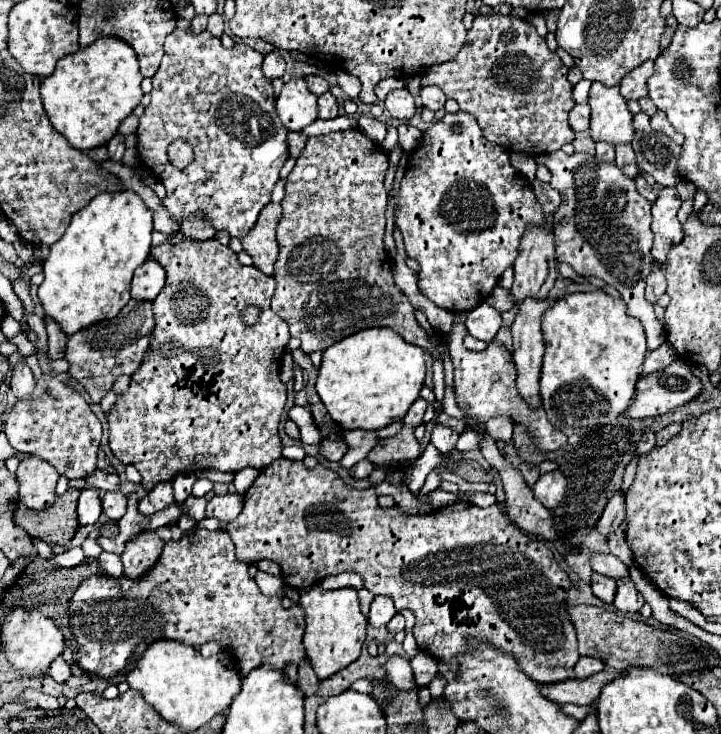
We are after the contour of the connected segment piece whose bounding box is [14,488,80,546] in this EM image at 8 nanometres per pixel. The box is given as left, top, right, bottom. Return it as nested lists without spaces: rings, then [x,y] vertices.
[[[68,488],[64,494],[56,496],[52,508],[46,508],[44,512],[32,512],[30,508],[24,508],[20,504],[14,512],[14,524],[24,528],[32,538],[64,546],[78,528],[76,520],[78,494],[80,494],[78,488]]]

